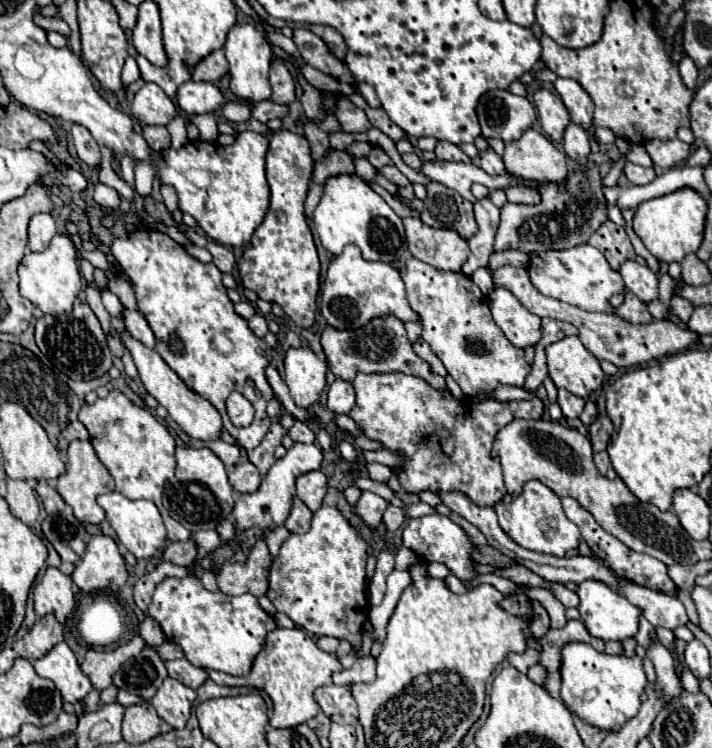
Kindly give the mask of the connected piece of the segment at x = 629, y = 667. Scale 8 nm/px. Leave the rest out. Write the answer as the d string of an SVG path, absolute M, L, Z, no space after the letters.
M567 643L563 647L561 677L561 699L567 709L577 713L585 723L611 731L619 731L627 719L637 715L641 705L639 697L647 685L639 657L599 653L587 643Z

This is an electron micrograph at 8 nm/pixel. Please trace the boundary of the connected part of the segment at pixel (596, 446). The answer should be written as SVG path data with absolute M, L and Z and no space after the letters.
M599 415L597 421L589 427L589 439L593 443L593 451L603 451L609 443L609 437L613 433L613 425L607 415Z

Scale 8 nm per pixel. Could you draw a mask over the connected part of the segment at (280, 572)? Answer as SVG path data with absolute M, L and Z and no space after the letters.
M323 505L319 511L313 513L311 529L307 533L289 535L289 539L285 539L285 543L281 545L281 551L273 559L269 569L267 597L271 599L275 609L293 619L295 625L303 627L305 631L317 637L333 635L337 639L347 639L355 647L357 657L361 657L361 631L369 613L365 561L367 561L367 547L363 539L355 533L355 529L335 507Z

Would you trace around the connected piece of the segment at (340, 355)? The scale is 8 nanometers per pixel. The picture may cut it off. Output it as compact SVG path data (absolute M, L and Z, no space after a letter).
M395 315L375 317L375 321L369 321L367 325L363 325L363 329L343 329L343 331L339 331L339 329L331 329L327 325L323 335L321 335L321 347L327 355L329 369L345 381L353 381L357 373L393 373L393 371L401 371L405 375L423 377L435 389L445 389L445 379L435 375L431 371L431 365L427 361L423 361L413 351L411 341L409 341L407 331L405 331L405 325Z

